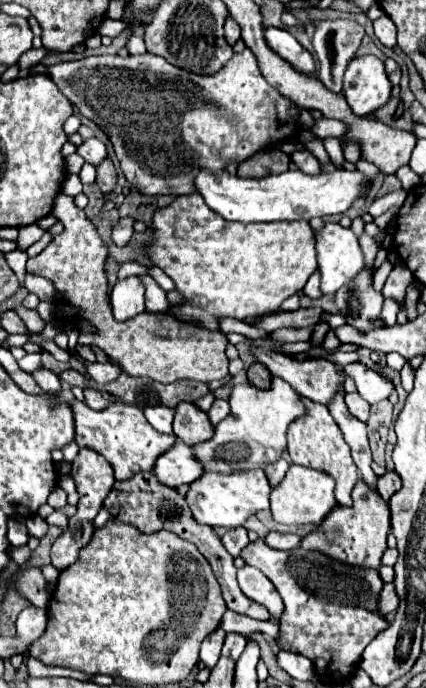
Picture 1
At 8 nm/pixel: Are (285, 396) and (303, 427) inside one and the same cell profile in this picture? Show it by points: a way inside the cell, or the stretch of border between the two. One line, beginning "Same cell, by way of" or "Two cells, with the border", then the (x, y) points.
Two cells, with the border (287, 450), (288, 428), (291, 426), (291, 423), (294, 423), (298, 418), (303, 418), (307, 414), (306, 407), (303, 403), (303, 397)

